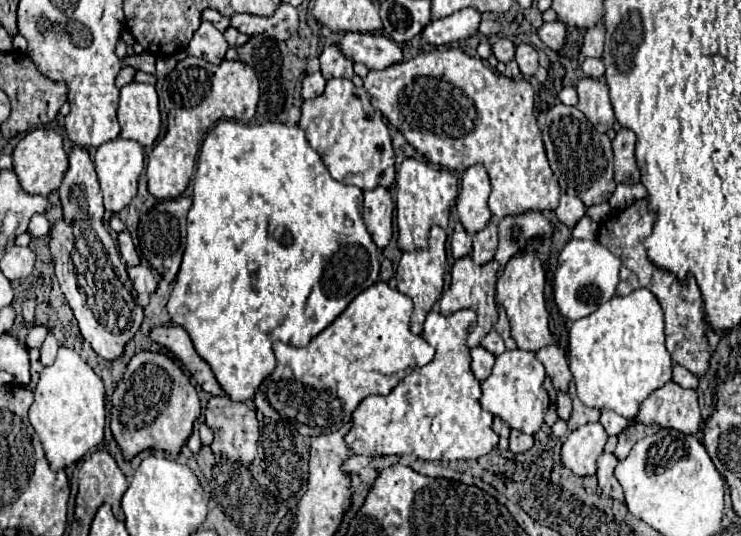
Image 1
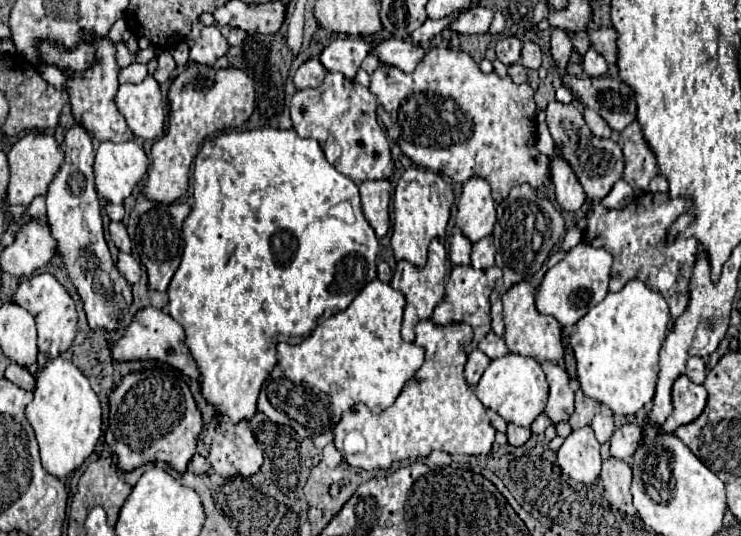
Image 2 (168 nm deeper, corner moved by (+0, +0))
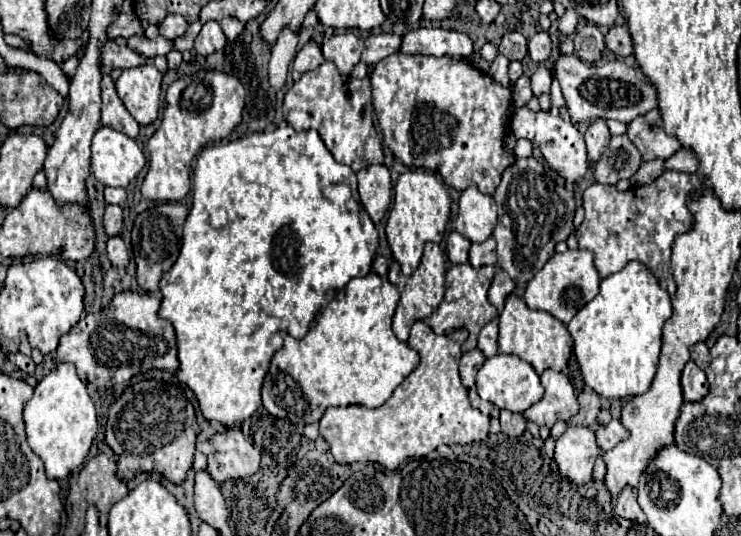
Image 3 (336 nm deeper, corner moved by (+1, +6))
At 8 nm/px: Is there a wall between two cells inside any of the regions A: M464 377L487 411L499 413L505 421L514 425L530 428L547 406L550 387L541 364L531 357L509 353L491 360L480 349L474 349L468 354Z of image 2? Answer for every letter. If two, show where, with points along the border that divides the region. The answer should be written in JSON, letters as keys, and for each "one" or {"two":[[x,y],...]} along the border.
{"A":{"two":[[491,360],[478,378],[474,389]]}}

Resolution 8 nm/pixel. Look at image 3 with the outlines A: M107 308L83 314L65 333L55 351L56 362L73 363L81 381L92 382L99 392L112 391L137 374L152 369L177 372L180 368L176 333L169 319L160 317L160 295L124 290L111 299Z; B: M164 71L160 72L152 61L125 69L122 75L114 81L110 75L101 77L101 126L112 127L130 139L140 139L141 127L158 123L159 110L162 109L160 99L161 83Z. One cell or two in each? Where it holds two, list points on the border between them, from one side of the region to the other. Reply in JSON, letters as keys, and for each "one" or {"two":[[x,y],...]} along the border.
{"A":"one","B":{"two":[[115,81],[114,86],[117,96],[129,114],[141,126]]}}

